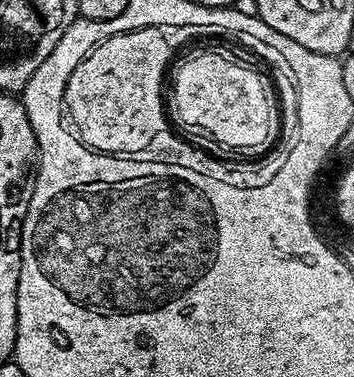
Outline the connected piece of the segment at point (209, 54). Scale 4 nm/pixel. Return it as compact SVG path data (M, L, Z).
M169 26L169 133L189 148L197 148L197 152L201 140L207 156L215 156L217 142L221 156L221 144L225 142L225 164L267 160L283 144L283 92L279 92L275 68L271 68L271 60L259 60L251 52L251 40L243 44L245 39L231 30L223 30L223 34L195 32L177 38Z

